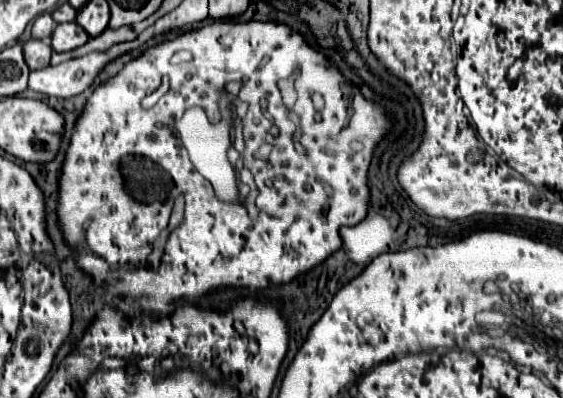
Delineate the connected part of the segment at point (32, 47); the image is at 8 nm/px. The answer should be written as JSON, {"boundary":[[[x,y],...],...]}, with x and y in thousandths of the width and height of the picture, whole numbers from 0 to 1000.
{"boundary":[[[53,98],[43,108],[43,148],[57,178],[85,168],[89,138],[92,138],[92,123],[67,98]]]}

